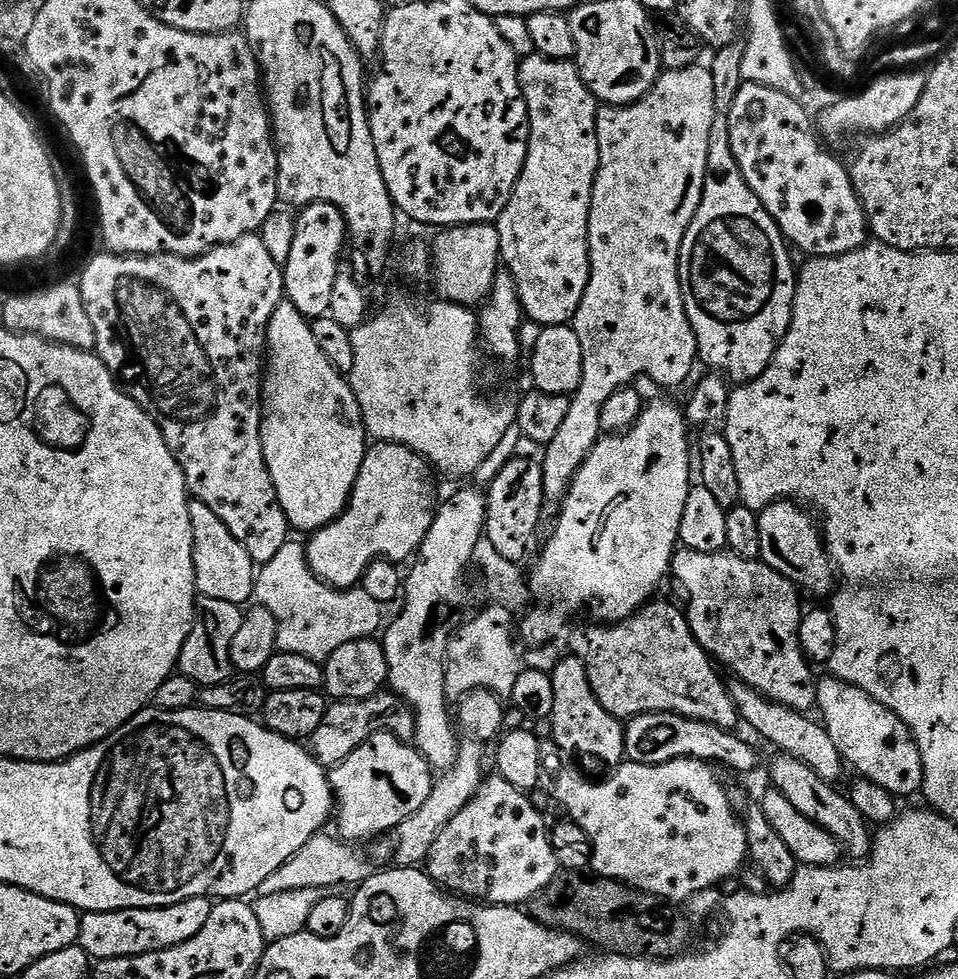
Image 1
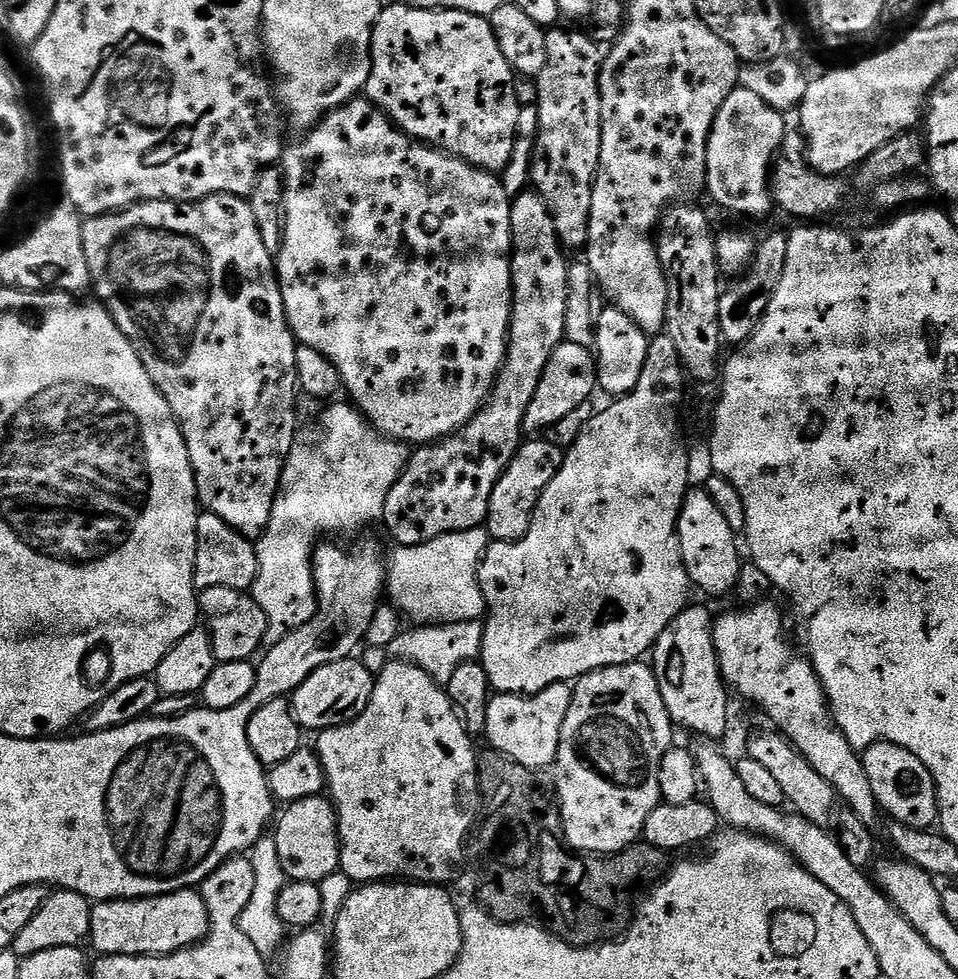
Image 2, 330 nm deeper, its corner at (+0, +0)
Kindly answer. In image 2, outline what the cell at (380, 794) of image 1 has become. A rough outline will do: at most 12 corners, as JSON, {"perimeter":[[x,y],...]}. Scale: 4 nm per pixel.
{"perimeter":[[321,794],[275,821],[289,881],[321,884],[340,866],[340,822]]}

